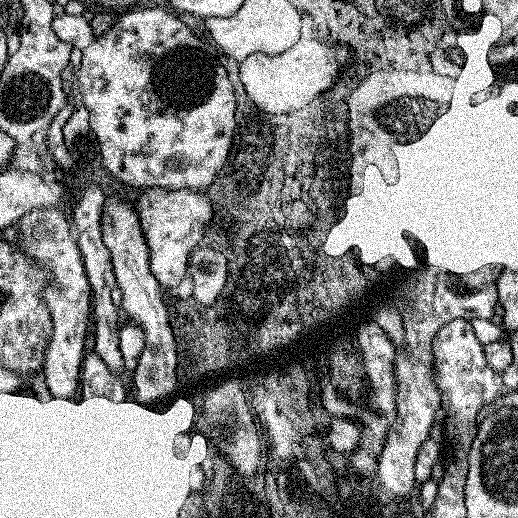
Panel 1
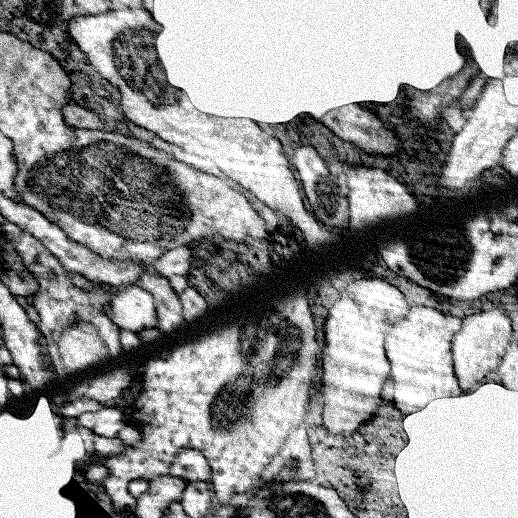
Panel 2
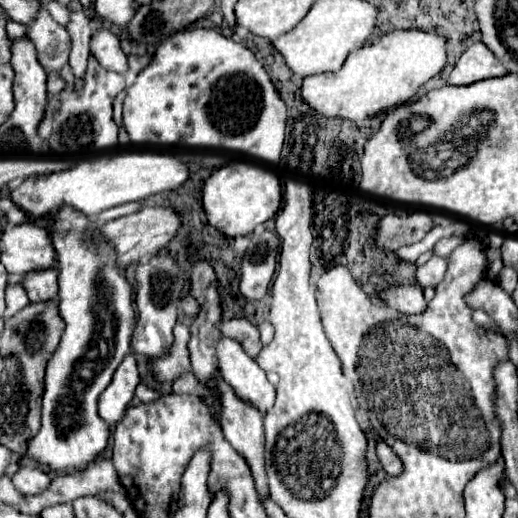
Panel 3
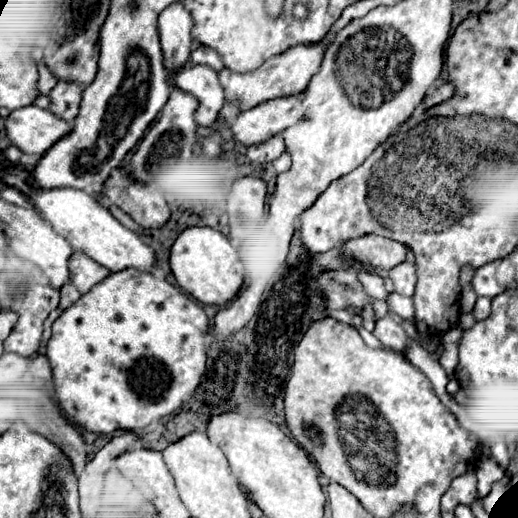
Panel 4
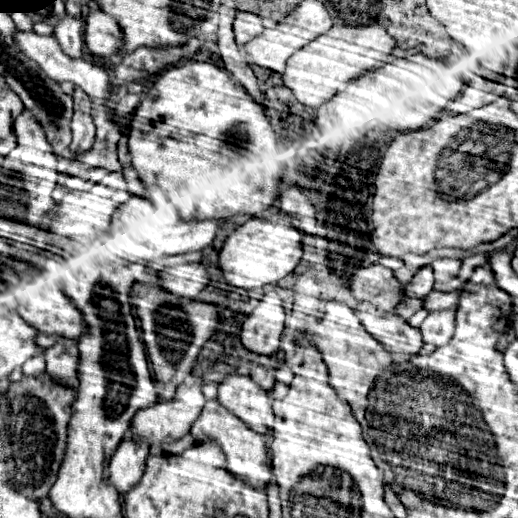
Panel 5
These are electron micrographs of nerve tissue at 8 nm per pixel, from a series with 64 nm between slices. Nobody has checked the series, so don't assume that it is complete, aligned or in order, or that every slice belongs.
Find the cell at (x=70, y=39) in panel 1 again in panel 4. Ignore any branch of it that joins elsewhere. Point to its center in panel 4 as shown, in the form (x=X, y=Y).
(x=10, y=368)

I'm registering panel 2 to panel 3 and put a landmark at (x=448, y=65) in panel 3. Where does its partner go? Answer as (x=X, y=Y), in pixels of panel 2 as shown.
(x=314, y=432)

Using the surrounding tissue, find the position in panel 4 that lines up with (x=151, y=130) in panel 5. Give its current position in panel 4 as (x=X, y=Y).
(x=72, y=350)

